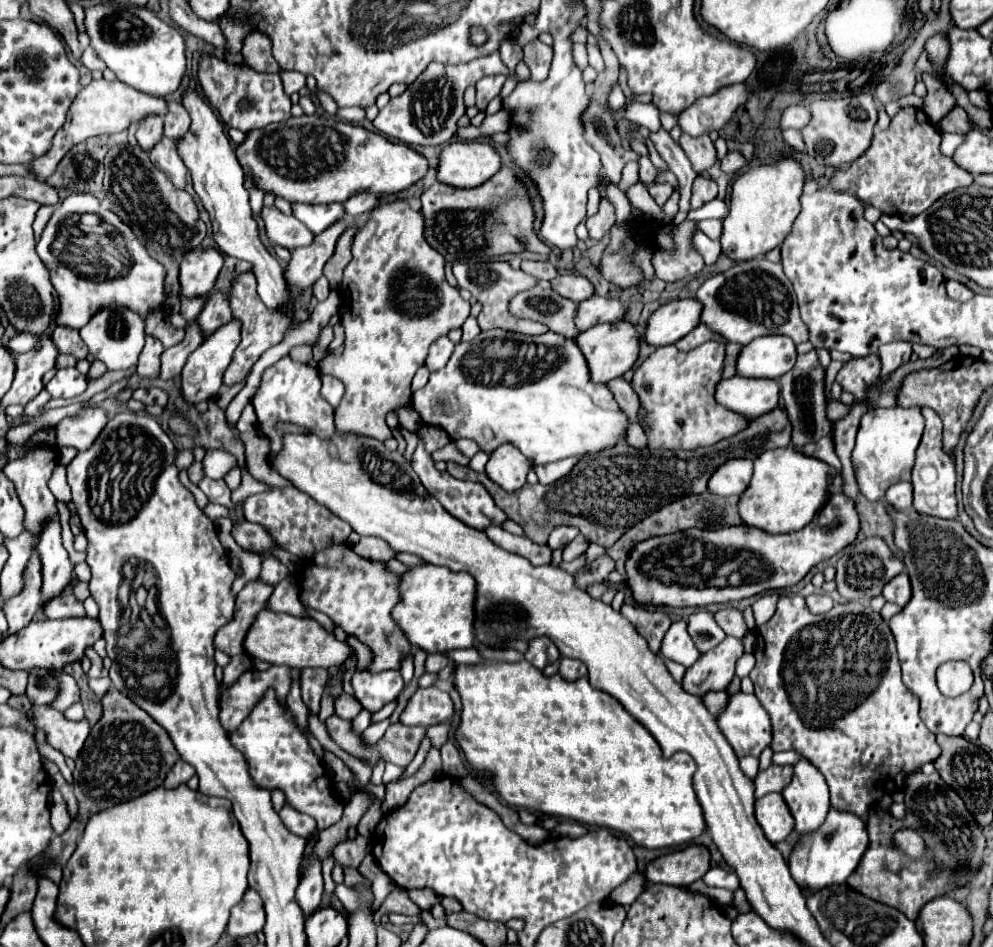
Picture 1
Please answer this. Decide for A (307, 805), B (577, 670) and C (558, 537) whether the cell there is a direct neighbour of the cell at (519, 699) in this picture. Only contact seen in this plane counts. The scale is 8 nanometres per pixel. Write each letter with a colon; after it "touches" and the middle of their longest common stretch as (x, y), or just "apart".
A: apart
B: touches (570, 681)
C: apart

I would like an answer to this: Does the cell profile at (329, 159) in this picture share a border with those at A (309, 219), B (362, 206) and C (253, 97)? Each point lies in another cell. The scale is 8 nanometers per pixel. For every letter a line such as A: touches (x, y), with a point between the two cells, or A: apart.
A: touches (316, 203)
B: touches (361, 191)
C: touches (269, 123)

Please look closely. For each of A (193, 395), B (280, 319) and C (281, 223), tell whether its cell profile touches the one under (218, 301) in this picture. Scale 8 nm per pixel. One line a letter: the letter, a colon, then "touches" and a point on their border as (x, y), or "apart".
A: touches (219, 327)
B: touches (230, 305)
C: apart

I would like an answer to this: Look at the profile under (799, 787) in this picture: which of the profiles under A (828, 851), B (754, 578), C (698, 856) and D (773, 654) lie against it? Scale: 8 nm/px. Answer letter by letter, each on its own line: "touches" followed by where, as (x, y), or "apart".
A: touches (819, 826)
B: apart
C: apart
D: touches (821, 773)

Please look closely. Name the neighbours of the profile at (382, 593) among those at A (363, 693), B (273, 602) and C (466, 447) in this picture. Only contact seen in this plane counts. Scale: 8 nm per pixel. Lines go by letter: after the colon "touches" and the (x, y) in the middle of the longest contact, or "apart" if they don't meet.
A: touches (383, 670)
B: touches (298, 592)
C: apart

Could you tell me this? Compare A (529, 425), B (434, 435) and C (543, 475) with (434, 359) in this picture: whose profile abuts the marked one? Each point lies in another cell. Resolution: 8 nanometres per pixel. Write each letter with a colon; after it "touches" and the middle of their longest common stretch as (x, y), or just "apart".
A: touches (446, 361)
B: apart
C: apart

